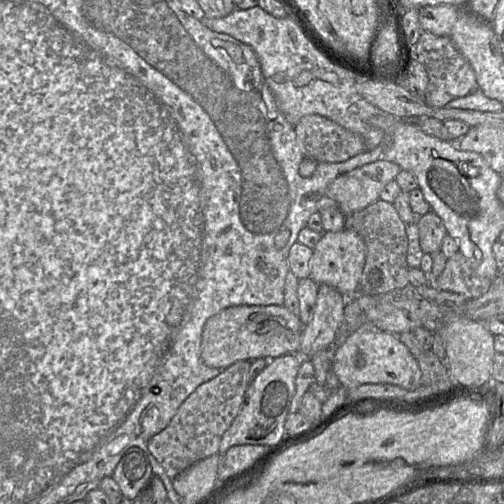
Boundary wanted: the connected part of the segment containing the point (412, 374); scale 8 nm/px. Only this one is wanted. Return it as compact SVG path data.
M364 325L352 333L342 345L334 348L332 369L340 385L346 389L363 384L393 384L406 390L415 390L421 385L422 374L417 359L395 334Z

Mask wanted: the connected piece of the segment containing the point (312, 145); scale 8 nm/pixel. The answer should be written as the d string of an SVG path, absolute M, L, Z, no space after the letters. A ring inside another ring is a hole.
M317 114L302 117L294 130L307 156L317 162L344 162L366 150L359 135Z

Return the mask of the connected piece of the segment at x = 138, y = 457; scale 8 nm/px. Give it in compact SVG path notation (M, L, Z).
M132 447L120 459L111 476L119 485L121 494L133 501L148 486L153 472L143 450Z

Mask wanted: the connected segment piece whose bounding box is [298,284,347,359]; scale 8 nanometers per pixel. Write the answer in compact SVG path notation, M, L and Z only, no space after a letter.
M326 284L318 286L313 317L304 326L301 334L298 355L302 359L309 359L315 353L333 345L344 318L346 302L347 298L335 288Z

